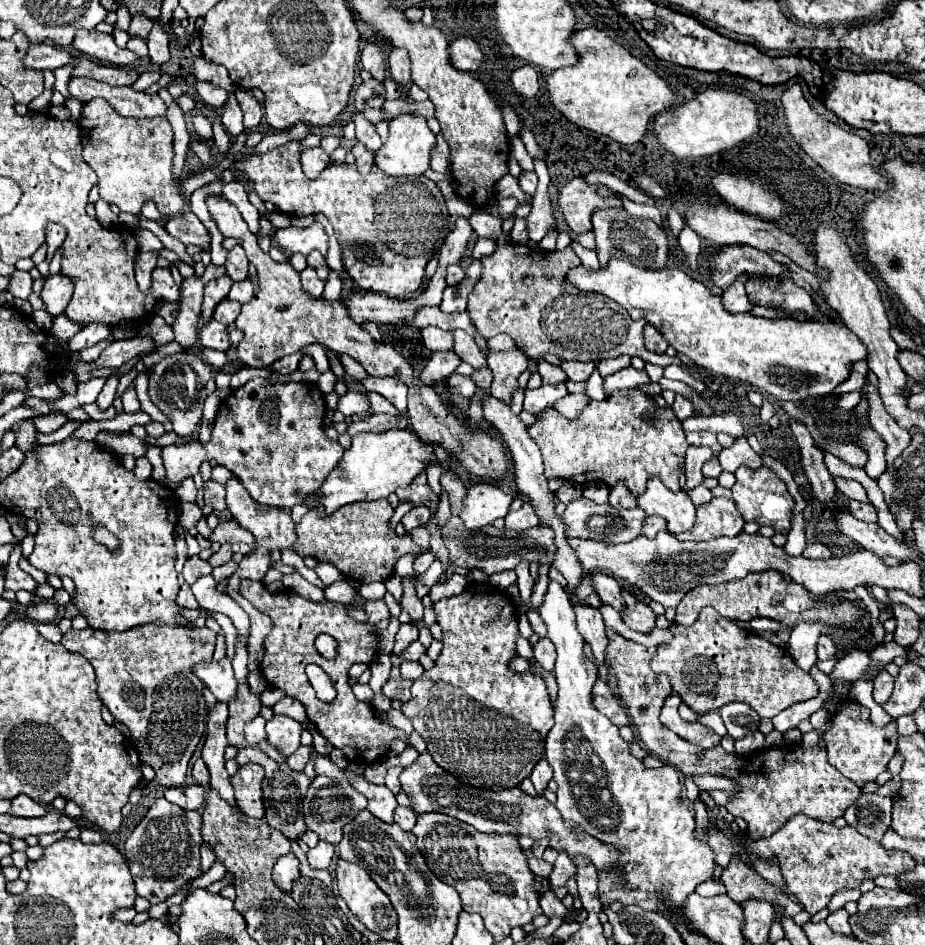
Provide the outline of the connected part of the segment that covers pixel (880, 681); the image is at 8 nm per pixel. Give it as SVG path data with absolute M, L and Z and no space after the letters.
M882 671L882 673L874 679L874 701L876 701L878 705L888 703L890 695L892 695L892 689L894 689L894 679L892 679L886 671Z

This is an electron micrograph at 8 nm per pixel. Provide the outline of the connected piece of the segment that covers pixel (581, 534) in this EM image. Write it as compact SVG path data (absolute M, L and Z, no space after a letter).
M580 497L576 501L570 501L562 519L568 525L568 537L578 537L578 539L596 539L602 543L628 543L642 535L642 525L644 525L644 513L634 507L634 509L614 509L610 503L598 505L586 497Z

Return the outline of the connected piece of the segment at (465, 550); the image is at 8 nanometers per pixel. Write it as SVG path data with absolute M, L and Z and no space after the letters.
M444 473L440 477L440 485L446 489L448 497L450 497L450 507L452 507L452 519L442 527L442 539L444 545L450 551L450 561L456 567L464 567L464 569L480 569L486 575L494 575L506 569L514 569L520 561L528 561L532 563L534 559L538 563L552 563L556 545L552 541L552 531L548 527L532 527L528 531L516 533L516 531L506 531L506 529L496 529L492 525L482 527L480 531L472 531L468 527L464 527L464 521L460 519L460 511L464 509L464 495L466 495L466 487L462 485L462 481L454 475L454 473Z

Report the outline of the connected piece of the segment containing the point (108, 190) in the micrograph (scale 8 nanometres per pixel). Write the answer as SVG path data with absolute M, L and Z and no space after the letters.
M92 99L82 105L78 123L84 149L82 157L96 171L100 197L106 203L114 203L126 213L140 213L146 201L154 201L162 217L180 215L188 207L180 189L182 181L174 179L172 173L174 145L172 127L166 119L124 119L104 99Z

